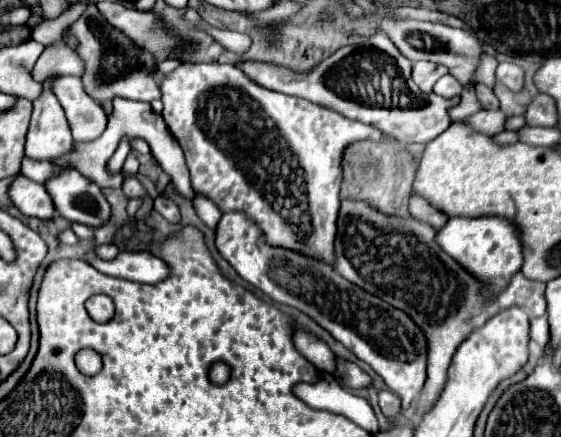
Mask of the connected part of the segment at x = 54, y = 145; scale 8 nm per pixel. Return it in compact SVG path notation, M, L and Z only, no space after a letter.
M43 83L43 95L33 101L33 119L27 133L25 157L33 161L53 161L59 155L69 155L75 147L63 107L51 93L49 83Z

